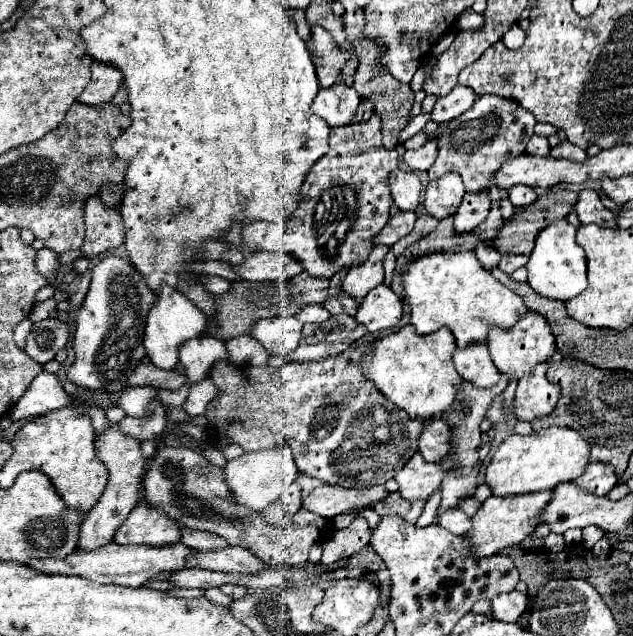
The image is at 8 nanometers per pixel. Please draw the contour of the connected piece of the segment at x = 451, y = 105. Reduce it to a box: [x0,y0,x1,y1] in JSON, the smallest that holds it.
[431,85,477,123]

